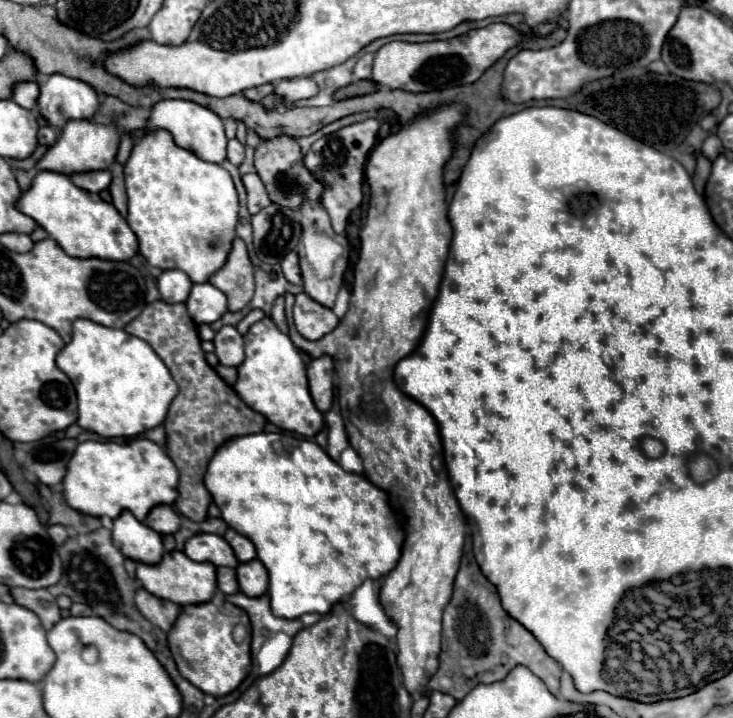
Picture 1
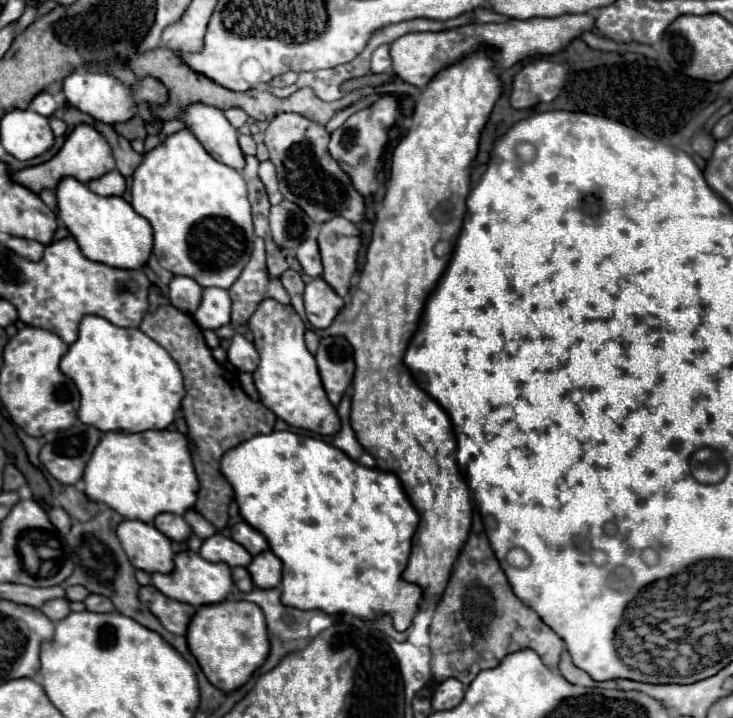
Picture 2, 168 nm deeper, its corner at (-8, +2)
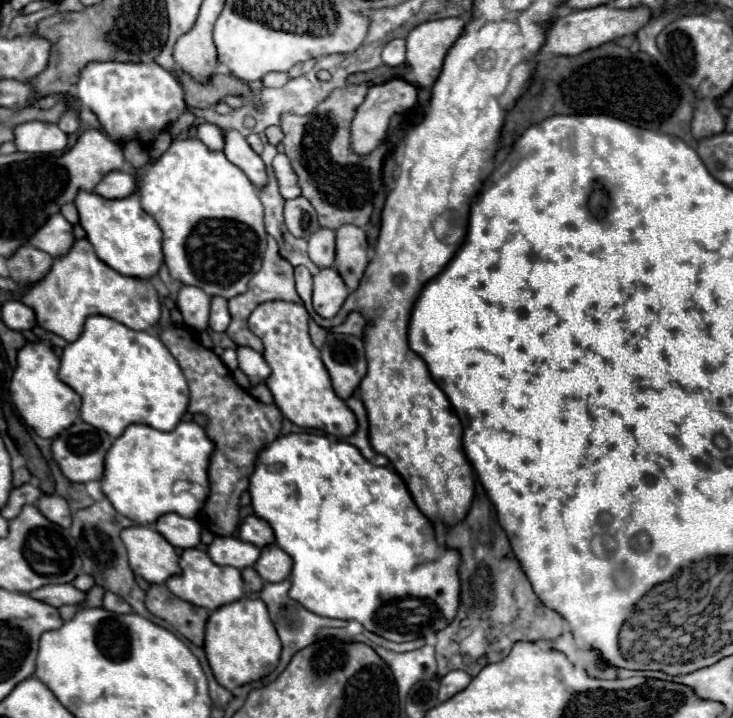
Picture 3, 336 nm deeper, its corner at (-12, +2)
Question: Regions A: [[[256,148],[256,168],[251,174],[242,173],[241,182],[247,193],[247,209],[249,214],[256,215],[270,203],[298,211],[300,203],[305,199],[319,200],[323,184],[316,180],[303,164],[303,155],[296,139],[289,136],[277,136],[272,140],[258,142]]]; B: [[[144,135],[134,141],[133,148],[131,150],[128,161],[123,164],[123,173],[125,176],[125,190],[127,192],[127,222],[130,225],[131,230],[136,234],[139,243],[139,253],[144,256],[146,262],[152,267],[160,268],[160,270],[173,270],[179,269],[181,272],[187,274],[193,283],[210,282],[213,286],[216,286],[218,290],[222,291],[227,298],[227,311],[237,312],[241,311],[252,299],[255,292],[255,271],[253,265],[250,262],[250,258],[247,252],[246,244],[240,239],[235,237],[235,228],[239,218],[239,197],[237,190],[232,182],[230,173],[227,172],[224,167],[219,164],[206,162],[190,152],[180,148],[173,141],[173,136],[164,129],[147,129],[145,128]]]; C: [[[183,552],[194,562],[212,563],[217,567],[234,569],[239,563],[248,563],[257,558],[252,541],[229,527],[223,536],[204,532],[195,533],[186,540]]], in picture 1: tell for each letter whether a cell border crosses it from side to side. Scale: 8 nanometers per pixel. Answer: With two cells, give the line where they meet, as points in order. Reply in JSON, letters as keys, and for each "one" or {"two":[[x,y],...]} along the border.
{"A":{"two":[[252,171],[261,179],[265,192],[271,202]]},"B":{"two":[[234,236],[225,261],[208,281]]},"C":{"two":[[223,536],[231,549],[239,562]]}}

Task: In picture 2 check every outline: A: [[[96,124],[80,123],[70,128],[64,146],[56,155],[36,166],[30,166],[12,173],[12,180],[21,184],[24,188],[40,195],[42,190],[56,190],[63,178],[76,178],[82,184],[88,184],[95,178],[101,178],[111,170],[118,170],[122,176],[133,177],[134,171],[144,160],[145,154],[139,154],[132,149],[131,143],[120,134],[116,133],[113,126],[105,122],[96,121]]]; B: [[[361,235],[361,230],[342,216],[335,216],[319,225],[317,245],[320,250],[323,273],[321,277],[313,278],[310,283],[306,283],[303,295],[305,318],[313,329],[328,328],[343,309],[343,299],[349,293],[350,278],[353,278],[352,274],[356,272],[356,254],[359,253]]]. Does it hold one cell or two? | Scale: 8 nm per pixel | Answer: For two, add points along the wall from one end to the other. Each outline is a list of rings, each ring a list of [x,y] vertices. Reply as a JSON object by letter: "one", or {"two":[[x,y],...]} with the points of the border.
{"A":{"two":[[94,125],[93,127],[109,145],[115,161],[115,169]]},"B":{"two":[[320,277],[332,288],[343,298]]}}

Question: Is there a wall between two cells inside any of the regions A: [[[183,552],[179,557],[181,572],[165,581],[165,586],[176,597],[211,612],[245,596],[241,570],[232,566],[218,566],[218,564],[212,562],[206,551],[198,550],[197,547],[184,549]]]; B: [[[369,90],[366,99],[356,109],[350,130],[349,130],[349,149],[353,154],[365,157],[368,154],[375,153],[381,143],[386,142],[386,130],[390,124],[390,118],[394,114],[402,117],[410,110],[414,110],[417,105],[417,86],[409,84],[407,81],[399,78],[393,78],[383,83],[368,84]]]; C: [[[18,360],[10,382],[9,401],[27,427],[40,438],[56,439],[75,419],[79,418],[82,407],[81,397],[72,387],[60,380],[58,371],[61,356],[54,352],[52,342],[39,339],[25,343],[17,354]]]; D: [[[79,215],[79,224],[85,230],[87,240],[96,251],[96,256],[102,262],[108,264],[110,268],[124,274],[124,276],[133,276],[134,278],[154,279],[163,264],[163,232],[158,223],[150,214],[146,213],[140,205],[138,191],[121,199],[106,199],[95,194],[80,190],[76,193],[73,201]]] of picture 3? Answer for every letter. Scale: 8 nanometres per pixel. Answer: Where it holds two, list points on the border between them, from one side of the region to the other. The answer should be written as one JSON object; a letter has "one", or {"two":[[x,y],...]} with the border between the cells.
{"A":"one","B":"one","C":"one","D":"one"}

